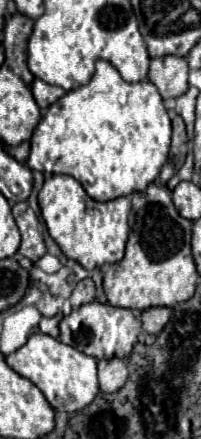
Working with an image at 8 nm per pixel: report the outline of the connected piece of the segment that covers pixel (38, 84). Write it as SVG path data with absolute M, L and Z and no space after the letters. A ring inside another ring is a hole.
M40 79L34 81L32 85L32 93L34 93L34 99L36 103L40 105L40 109L48 109L54 101L58 101L66 91L62 87L56 87L56 85L50 85L50 83L44 83Z

